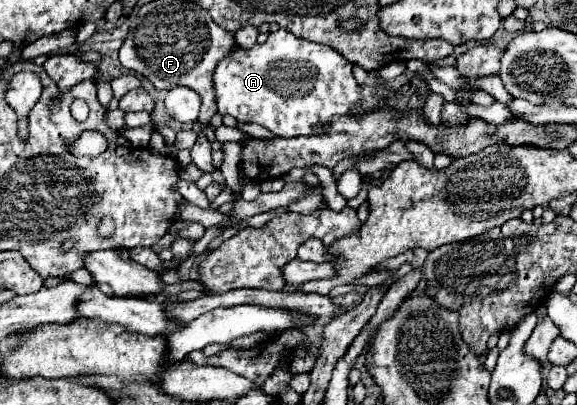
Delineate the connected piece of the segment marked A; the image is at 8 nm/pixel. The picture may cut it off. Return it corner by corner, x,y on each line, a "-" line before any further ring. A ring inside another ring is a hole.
281,27
279,31
269,33
267,43
255,43
251,49
235,47
231,55
223,57
217,63
213,73
217,111
221,115
231,115
237,121
257,123
277,137
311,135
313,125
327,125
333,117
349,115
357,107
359,85
353,79
351,67
353,65
347,63
347,59
343,59
343,55
339,55
337,51
331,51
331,47
309,43

